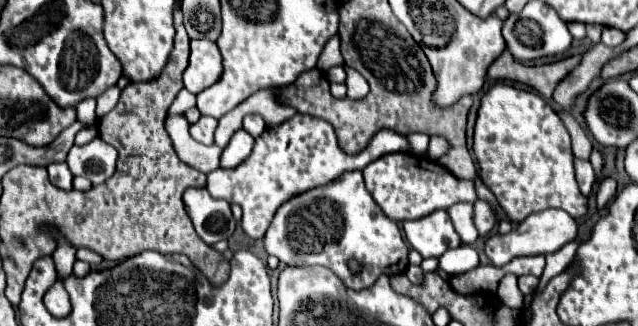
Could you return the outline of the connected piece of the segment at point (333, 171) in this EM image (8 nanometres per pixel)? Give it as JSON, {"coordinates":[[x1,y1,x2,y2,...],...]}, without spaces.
{"coordinates":[[295,114,285,120,277,128,265,128,265,132,255,140,255,148,251,156,233,170,213,170,207,176,207,190,213,198,221,198,227,202,237,202,243,208,243,230,249,238,263,238,275,210,287,202,289,198,307,192,311,188,323,186,343,172,363,170,369,162,389,154,389,152,411,152,407,136,383,128,373,134,367,148,359,154,343,154,337,146,337,138,333,134,333,126,329,122,309,116]]}

